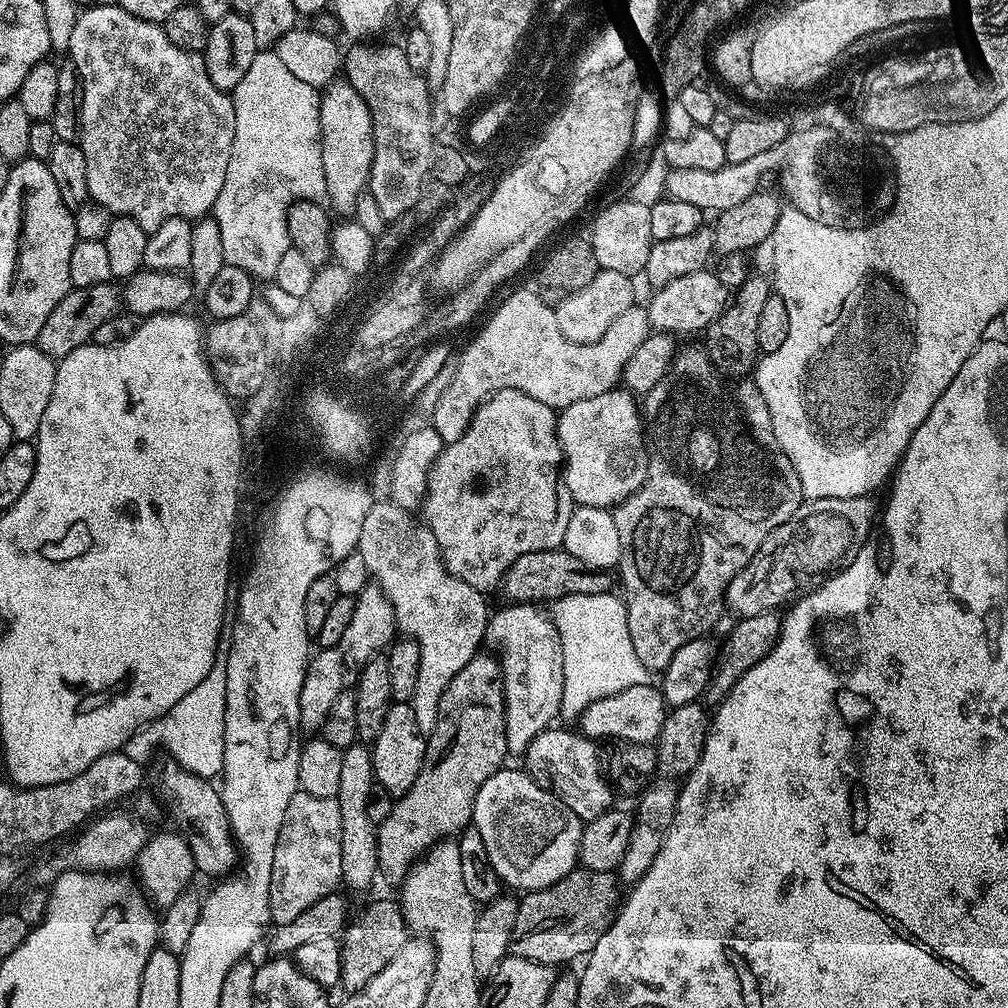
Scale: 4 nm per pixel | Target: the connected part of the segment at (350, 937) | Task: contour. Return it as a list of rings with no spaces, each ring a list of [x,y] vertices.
[[[395,899],[376,900],[360,917],[353,919],[342,934],[342,974],[344,992],[362,991],[368,982],[394,957],[409,940],[410,929],[404,921],[404,910]]]

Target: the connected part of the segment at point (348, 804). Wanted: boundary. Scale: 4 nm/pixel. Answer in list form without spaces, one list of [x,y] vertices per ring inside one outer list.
[[[357,742],[349,748],[343,749],[342,779],[338,785],[338,794],[334,797],[342,810],[342,880],[346,885],[353,884],[356,888],[368,888],[372,879],[378,876],[378,865],[376,863],[376,834],[377,825],[370,822],[370,814],[366,814],[366,806],[370,802],[370,790],[374,783],[372,774],[372,749],[367,743]]]

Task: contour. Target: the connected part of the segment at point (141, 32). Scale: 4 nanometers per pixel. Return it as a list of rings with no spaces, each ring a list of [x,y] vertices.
[[[112,2],[112,4],[96,4],[93,8],[88,8],[79,13],[74,22],[74,30],[70,34],[70,42],[68,43],[67,55],[71,57],[71,64],[76,68],[76,74],[78,77],[78,143],[82,154],[86,158],[86,182],[88,183],[88,195],[95,203],[106,206],[117,216],[132,216],[136,219],[141,226],[144,227],[144,231],[151,234],[155,232],[158,226],[162,226],[164,222],[170,218],[178,218],[179,216],[185,218],[203,218],[207,217],[209,213],[216,207],[216,199],[218,194],[222,190],[222,182],[226,182],[226,166],[230,162],[230,150],[234,146],[234,126],[236,125],[236,101],[225,89],[219,88],[210,80],[210,74],[208,73],[208,64],[204,61],[203,55],[200,52],[188,51],[185,48],[180,47],[163,27],[157,21],[143,20],[138,18],[134,14],[130,14],[125,8],[121,8],[119,3]]]

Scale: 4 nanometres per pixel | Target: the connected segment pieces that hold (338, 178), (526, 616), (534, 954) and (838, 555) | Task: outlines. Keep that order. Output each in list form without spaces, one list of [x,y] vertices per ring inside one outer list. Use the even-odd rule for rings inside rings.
[[[337,78],[323,89],[320,98],[320,149],[322,150],[324,173],[326,174],[326,200],[333,209],[344,212],[340,214],[355,213],[356,203],[368,186],[368,179],[372,173],[374,162],[374,126],[368,104],[358,94],[358,90],[347,79]]]
[[[512,604],[504,606],[501,612],[493,611],[488,622],[487,639],[501,640],[504,643],[502,655],[502,679],[504,682],[504,721],[506,722],[506,742],[509,753],[523,754],[528,744],[538,734],[542,734],[560,716],[562,690],[564,689],[564,671],[562,654],[556,626],[551,615],[543,616],[536,604]]]
[[[573,870],[569,876],[539,890],[528,890],[519,897],[518,914],[514,918],[514,934],[512,935],[511,955],[521,956],[534,962],[542,962],[553,966],[564,966],[567,960],[575,956],[587,957],[592,947],[606,934],[606,930],[616,919],[618,905],[622,900],[622,892],[616,889],[618,880],[610,872],[590,872]]]
[[[871,495],[867,496],[855,496],[854,498],[822,498],[821,500],[808,500],[801,503],[800,509],[793,514],[786,522],[782,522],[782,526],[778,526],[773,530],[769,536],[767,536],[762,542],[762,546],[758,546],[758,550],[754,554],[754,558],[750,558],[750,562],[739,574],[734,577],[728,584],[728,591],[726,593],[726,604],[729,609],[732,608],[737,613],[737,617],[743,618],[745,616],[753,616],[754,614],[762,614],[763,612],[775,612],[781,606],[779,604],[787,605],[789,603],[788,595],[796,588],[796,579],[799,578],[803,572],[824,572],[823,574],[832,574],[837,570],[844,567],[845,564],[849,564],[853,558],[858,554],[860,547],[865,544],[866,541],[873,535],[874,521],[878,516],[878,504],[872,501]]]

